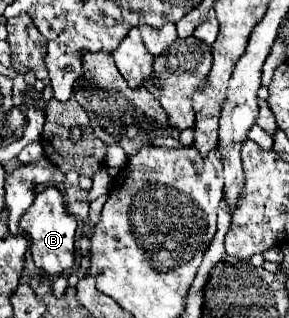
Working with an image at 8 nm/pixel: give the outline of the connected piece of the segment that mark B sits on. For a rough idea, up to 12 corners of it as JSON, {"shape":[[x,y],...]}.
{"shape":[[56,186],[20,218],[40,274],[76,264],[76,218]]}

